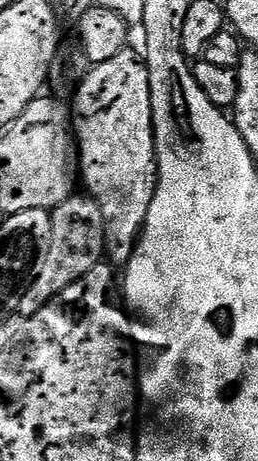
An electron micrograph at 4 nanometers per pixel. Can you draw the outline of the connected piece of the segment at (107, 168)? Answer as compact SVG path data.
M131 50L118 52L109 62L94 65L79 81L74 96L73 135L77 141L81 180L87 183L86 191L91 199L101 206L106 255L112 265L123 266L135 253L153 202L155 184L159 181L153 93L147 65Z

